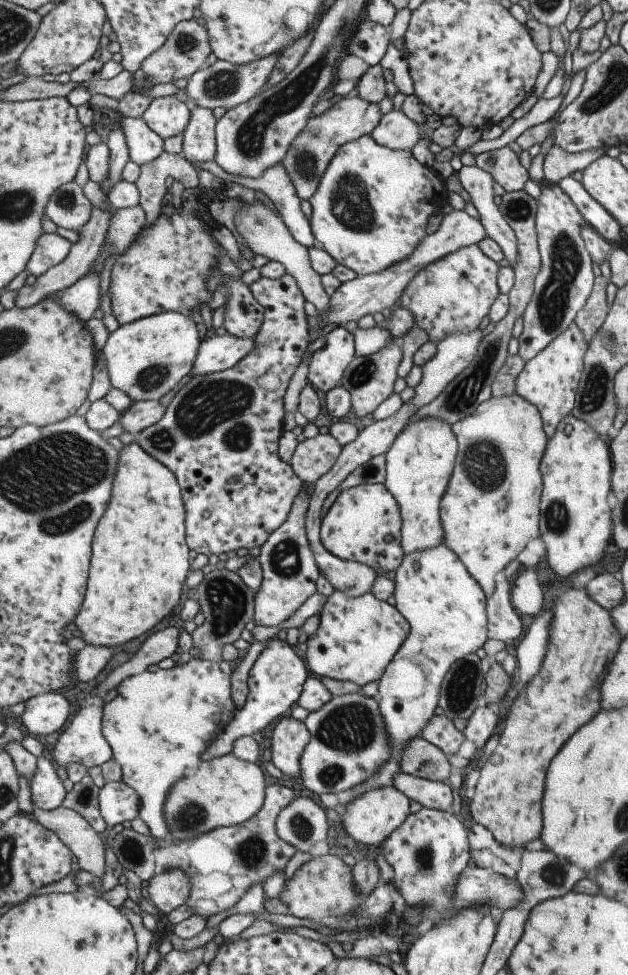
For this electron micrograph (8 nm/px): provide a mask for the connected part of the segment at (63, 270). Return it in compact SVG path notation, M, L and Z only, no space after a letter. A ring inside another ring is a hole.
M92 207L91 215L88 222L82 226L77 232L79 235L78 241L71 243L68 256L60 264L49 268L44 274L37 277L37 283L34 286L28 287L26 284L19 290L19 294L15 300L15 306L19 309L32 308L35 304L42 301L49 293L55 293L62 289L72 286L80 277L86 276L91 272L91 268L95 265L95 260L101 253L103 242L109 227L109 218L111 212L102 207Z

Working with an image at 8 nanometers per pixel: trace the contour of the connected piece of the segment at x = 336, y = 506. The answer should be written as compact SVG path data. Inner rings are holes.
M382 483L344 489L321 520L319 537L324 548L345 561L369 566L377 575L396 570L403 559L402 515L392 493Z

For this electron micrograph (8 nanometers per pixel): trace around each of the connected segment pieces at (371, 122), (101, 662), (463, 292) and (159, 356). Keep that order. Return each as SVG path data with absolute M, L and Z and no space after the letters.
M357 95L352 98L342 97L322 114L308 119L306 126L303 126L298 136L294 137L282 162L294 183L296 194L300 200L309 200L314 194L336 151L347 142L370 135L380 124L382 115L378 103L365 101Z
M87 645L74 656L73 673L83 682L96 678L114 652L113 647Z
M477 244L459 248L419 270L402 291L399 298L400 307L410 310L410 314L415 318L414 326L427 333L429 340L436 344L447 336L475 331L489 314L494 300L501 294L497 283L499 268L500 265L484 254Z
M176 311L120 325L111 332L101 349L110 384L135 401L159 400L189 374L200 343L196 323Z

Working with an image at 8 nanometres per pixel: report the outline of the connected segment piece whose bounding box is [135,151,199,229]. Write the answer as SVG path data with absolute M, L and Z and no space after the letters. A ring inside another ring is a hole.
M162 151L155 159L141 164L140 176L135 185L139 190L139 205L146 215L145 229L150 226L161 214L162 199L166 196L166 178L168 176L186 176L188 174L188 186L194 189L198 184L197 169L188 162L182 154Z

